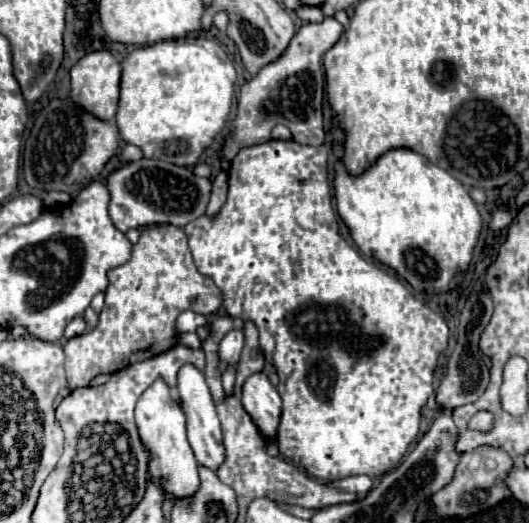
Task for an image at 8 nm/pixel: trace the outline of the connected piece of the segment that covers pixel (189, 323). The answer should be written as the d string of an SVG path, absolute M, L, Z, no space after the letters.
M181 313L175 321L175 329L177 333L187 333L187 331L195 331L201 325L201 315L197 313Z

